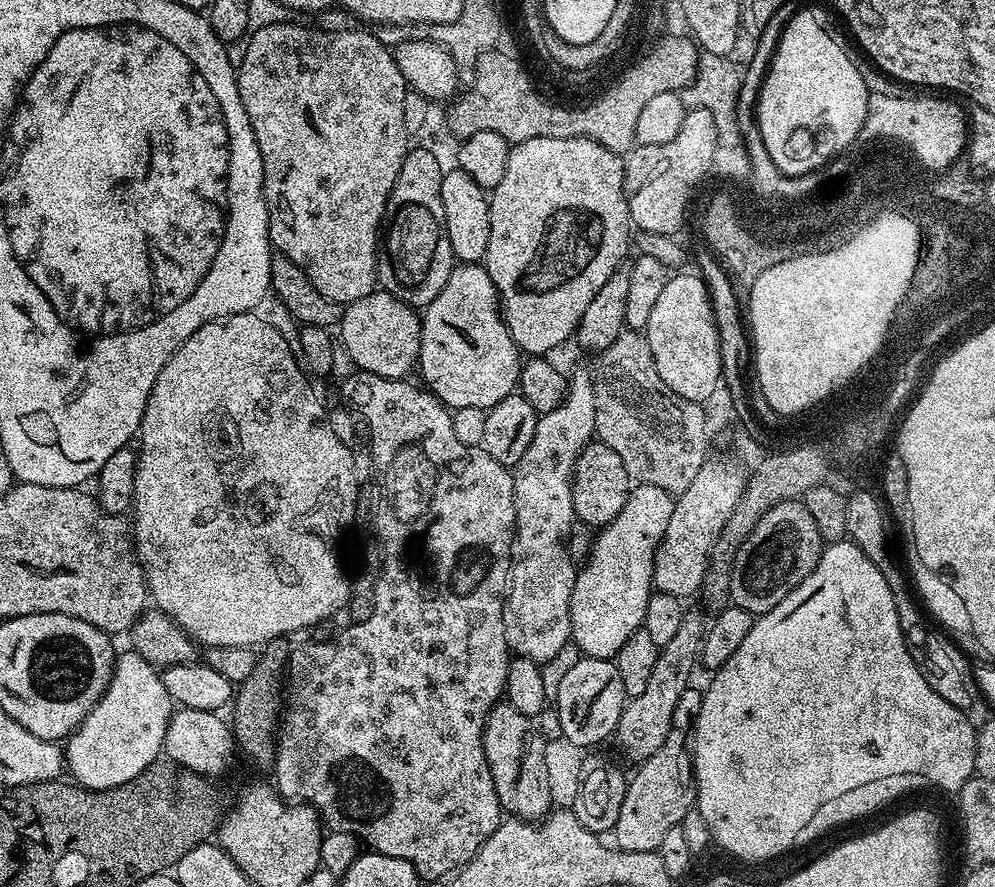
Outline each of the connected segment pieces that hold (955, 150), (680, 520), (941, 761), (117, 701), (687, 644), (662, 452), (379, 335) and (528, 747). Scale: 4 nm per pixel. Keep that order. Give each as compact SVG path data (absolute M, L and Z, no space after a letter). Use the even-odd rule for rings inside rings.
M873 91L868 97L868 113L864 123L864 136L873 133L888 133L898 136L916 148L920 158L928 164L943 165L948 169L952 163L960 159L966 148L966 112L948 100L935 100L932 96L891 96L888 92Z
M710 462L696 483L688 490L688 495L675 497L674 514L670 514L670 523L666 526L666 534L660 539L656 547L652 582L655 591L665 592L671 596L687 598L694 597L701 591L704 580L704 571L707 570L708 560L711 558L711 548L716 539L722 534L728 512L736 503L740 494L740 487L744 482L742 471L737 463Z
M845 538L825 547L820 553L820 560L814 570L778 606L769 612L761 612L753 619L750 634L746 634L742 646L730 654L730 658L720 668L715 669L708 688L703 689L702 710L698 710L696 726L692 733L692 766L696 774L695 807L706 820L706 826L716 828L718 842L731 848L732 852L758 856L762 853L773 853L780 846L789 843L796 836L798 826L806 816L816 812L816 804L820 800L828 800L828 796L836 796L836 792L844 792L844 788L852 788L852 784L861 784L864 780L872 780L872 776L884 776L888 772L928 772L932 782L943 787L953 788L959 793L963 776L970 771L976 760L977 725L971 724L969 713L950 706L941 696L934 694L930 686L926 686L926 678L918 674L918 666L914 666L914 658L910 658L908 644L904 641L904 631L898 618L898 610L894 606L894 594L878 566L862 554L858 545Z
M121 651L116 658L116 667L112 670L112 680L104 692L104 697L90 710L90 714L83 720L80 727L67 737L66 740L66 768L71 779L81 788L113 788L115 784L126 784L135 780L142 770L155 764L161 755L166 738L168 723L174 711L174 702L170 694L166 694L166 686L162 682L160 672L146 662L136 652Z
M685 611L682 626L678 626L678 634L674 634L674 638L670 638L670 642L666 642L660 649L658 662L654 662L654 670L650 673L650 683L646 685L646 690L625 703L614 740L620 743L628 760L639 762L650 758L650 754L654 754L654 750L658 750L658 746L666 742L666 734L670 734L674 706L678 698L682 698L682 690L690 687L691 680L688 679L692 676L692 667L697 667L700 648L704 645L706 616L703 611L700 612Z
M639 331L621 332L605 352L599 353L597 360L600 361L591 377L599 443L610 446L622 458L636 484L658 486L671 493L688 484L708 444L705 405L674 394L662 382L650 354L648 337Z
M377 290L343 309L338 340L359 371L391 380L403 380L411 368L413 371L417 367L420 359L420 322L421 317L412 305L386 291Z
M501 702L493 706L484 723L484 753L488 759L490 778L494 778L494 790L498 794L501 809L509 817L525 822L539 822L549 815L553 807L550 790L550 778L547 776L543 737L537 725L526 715L519 713L511 704Z

